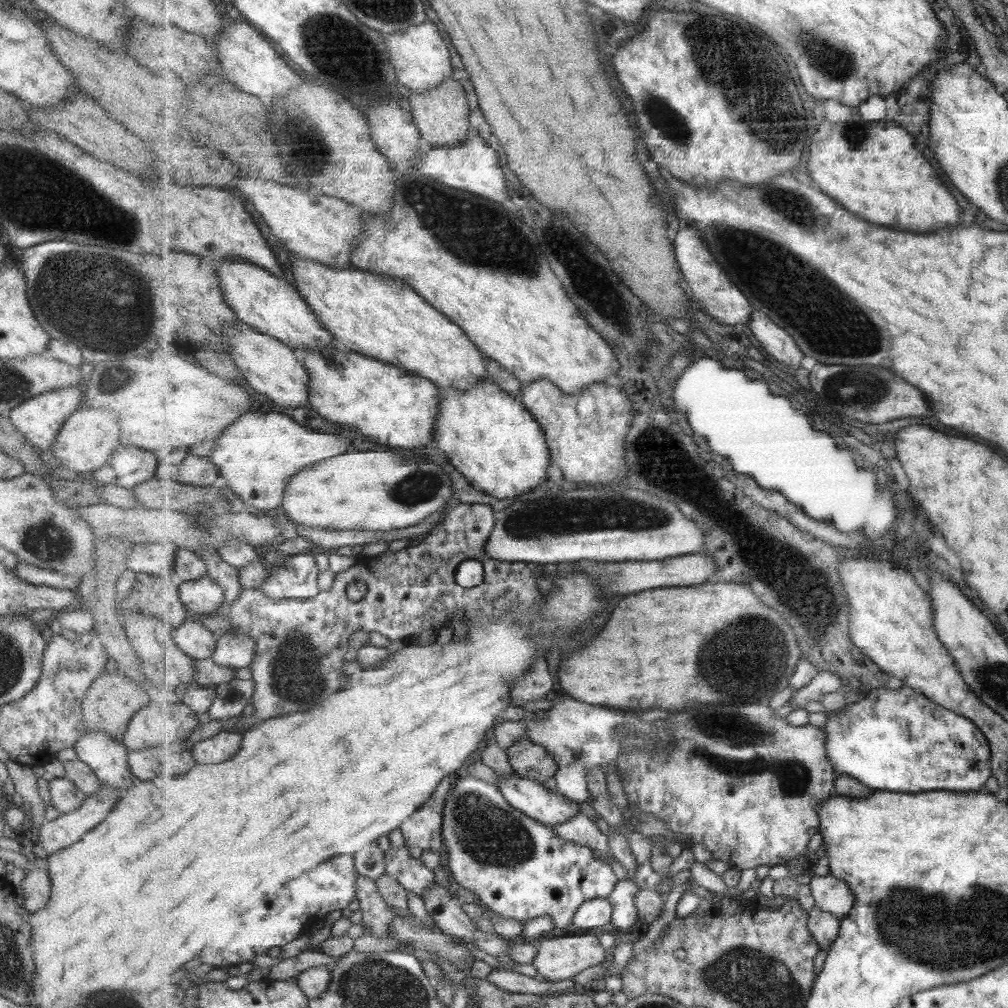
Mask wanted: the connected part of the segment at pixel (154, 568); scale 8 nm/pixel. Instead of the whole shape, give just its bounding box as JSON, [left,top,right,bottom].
[126,543,179,576]

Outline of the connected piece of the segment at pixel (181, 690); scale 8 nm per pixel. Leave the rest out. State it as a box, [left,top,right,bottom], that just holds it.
[174,681,218,719]

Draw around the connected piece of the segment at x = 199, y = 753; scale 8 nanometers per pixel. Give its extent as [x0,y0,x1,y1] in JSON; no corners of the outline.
[194,730,244,765]

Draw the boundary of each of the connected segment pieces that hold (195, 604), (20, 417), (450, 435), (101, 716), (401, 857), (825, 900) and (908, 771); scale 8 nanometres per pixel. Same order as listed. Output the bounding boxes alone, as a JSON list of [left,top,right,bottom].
[[179,576,226,620],[6,385,83,450],[433,378,552,499],[81,671,153,743],[386,844,436,896],[809,874,856,919],[824,684,991,792]]

